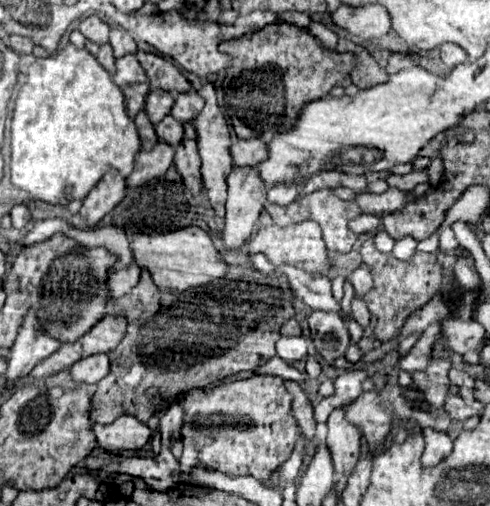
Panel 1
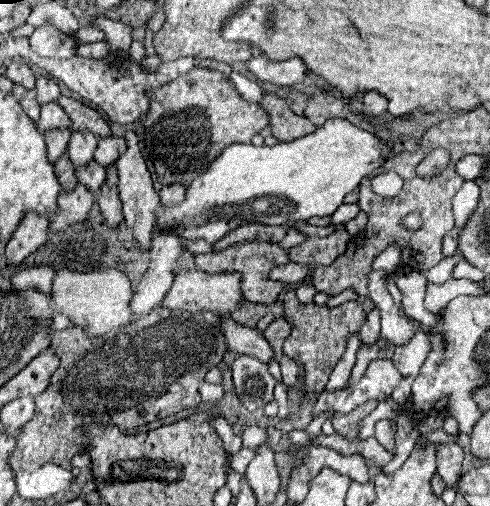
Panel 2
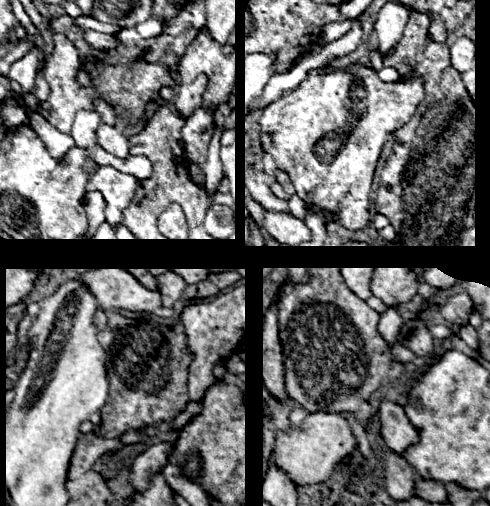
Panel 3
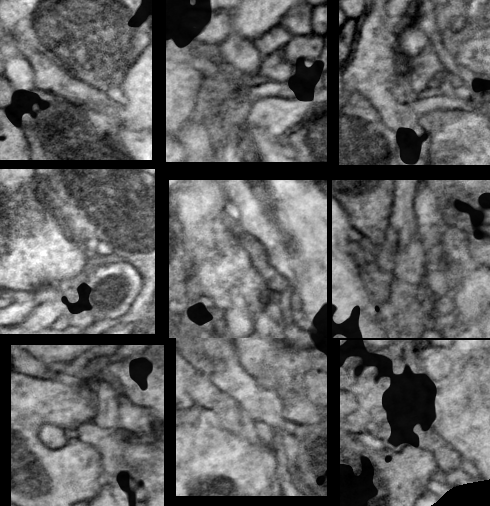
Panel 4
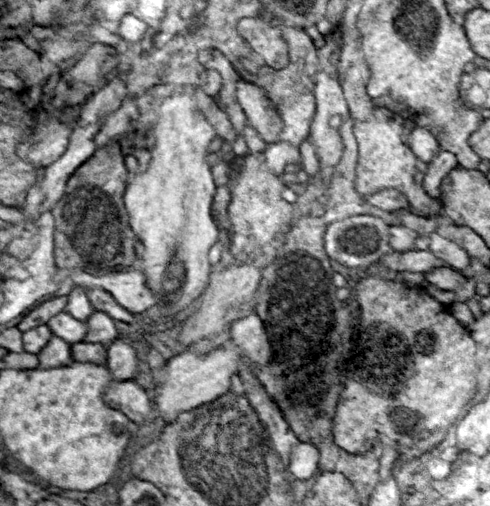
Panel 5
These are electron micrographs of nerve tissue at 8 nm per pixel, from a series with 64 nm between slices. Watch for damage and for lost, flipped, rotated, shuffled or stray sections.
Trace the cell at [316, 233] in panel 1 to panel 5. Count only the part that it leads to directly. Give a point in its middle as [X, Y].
[232, 292]

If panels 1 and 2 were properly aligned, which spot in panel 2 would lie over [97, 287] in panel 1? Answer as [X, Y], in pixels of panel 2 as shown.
[20, 332]

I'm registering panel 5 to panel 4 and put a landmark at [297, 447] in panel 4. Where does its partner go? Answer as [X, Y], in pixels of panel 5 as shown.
[319, 11]

